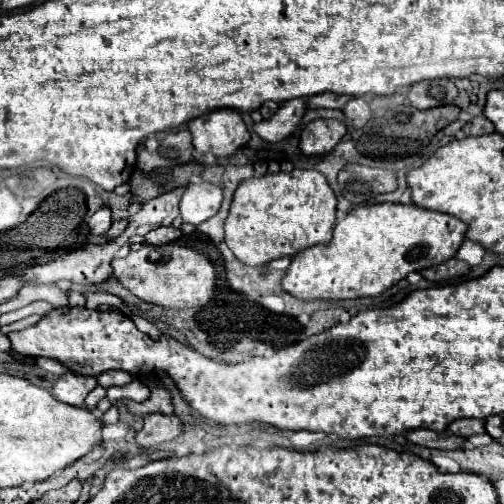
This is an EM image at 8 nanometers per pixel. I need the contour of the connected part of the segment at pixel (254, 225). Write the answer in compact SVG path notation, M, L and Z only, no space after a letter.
M313 168L265 174L243 180L233 196L225 222L225 244L247 266L267 264L281 256L293 256L309 246L327 244L335 226L337 198L325 176Z

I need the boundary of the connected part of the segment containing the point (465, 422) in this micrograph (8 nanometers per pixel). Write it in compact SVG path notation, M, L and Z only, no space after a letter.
M459 418L455 422L451 422L449 430L455 436L473 436L473 434L483 434L485 432L485 420L477 420L477 418Z

